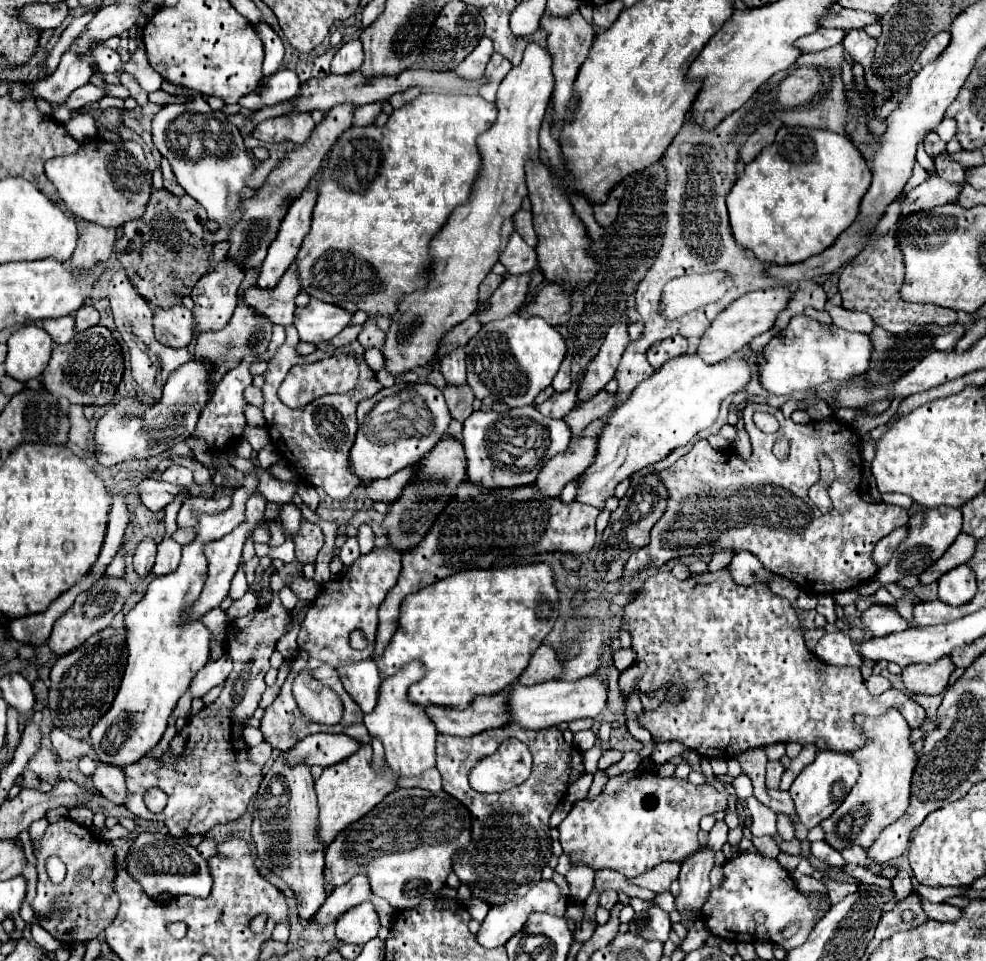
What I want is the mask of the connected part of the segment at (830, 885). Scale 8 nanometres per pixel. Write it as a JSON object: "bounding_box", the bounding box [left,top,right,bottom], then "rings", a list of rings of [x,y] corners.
{"bounding_box":[821,877,859,903],"rings":[[[823,877],[821,883],[827,887],[827,895],[829,895],[831,903],[837,903],[845,895],[849,895],[849,893],[859,889],[859,883],[841,883],[841,881],[835,881],[835,879],[829,879],[829,877]]]}

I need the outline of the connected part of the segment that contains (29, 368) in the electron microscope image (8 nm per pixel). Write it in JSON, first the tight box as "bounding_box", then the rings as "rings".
{"bounding_box":[5,325,53,383],"rings":[[[23,325],[9,337],[7,345],[9,353],[5,359],[5,371],[9,377],[25,383],[45,371],[53,349],[53,339],[39,325]]]}

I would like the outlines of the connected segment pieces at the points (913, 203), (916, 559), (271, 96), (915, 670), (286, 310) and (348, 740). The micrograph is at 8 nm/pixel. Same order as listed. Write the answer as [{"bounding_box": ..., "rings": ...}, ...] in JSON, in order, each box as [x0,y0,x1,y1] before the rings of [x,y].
[{"bounding_box":[901,175,963,217],"rings":[[[931,175],[927,181],[923,181],[921,185],[917,185],[915,189],[911,189],[907,193],[903,207],[901,207],[901,217],[909,215],[913,211],[925,211],[925,209],[933,209],[937,205],[953,203],[953,201],[957,201],[957,193],[961,191],[961,187],[963,185],[953,185],[937,175]]]},{"bounding_box":[877,507,961,585],"rings":[[[937,507],[937,509],[919,509],[915,515],[909,517],[909,537],[899,545],[899,549],[893,553],[891,561],[879,569],[877,579],[883,585],[897,583],[907,575],[921,575],[925,569],[929,569],[957,539],[961,533],[961,511],[955,507]]]},{"bounding_box":[239,69,299,109],"rings":[[[279,69],[275,75],[271,75],[261,93],[249,93],[245,95],[239,105],[245,107],[245,109],[261,109],[265,105],[277,105],[277,103],[283,103],[283,101],[289,101],[293,95],[297,95],[299,91],[299,77],[295,71],[289,71],[289,69]]]},{"bounding_box":[901,657,955,695],"rings":[[[941,657],[939,661],[929,663],[929,665],[919,663],[919,665],[903,667],[901,679],[911,693],[937,695],[937,693],[945,691],[953,669],[955,669],[955,665],[953,665],[951,657]]]},{"bounding_box":[245,259,301,325],"rings":[[[297,259],[285,271],[281,281],[271,289],[253,287],[245,291],[245,301],[257,309],[257,313],[269,317],[277,325],[293,325],[295,297],[301,293],[301,279],[297,277]]]},{"bounding_box":[287,733,361,767],"rings":[[[313,733],[305,737],[303,741],[299,741],[287,753],[287,761],[291,765],[305,763],[305,765],[329,767],[353,755],[359,747],[361,743],[355,737],[345,735],[345,733],[339,733],[339,735],[337,733]]]}]

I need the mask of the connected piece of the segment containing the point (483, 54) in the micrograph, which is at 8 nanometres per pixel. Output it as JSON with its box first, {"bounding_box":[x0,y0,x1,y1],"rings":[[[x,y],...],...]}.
{"bounding_box":[451,37,493,79],"rings":[[[483,37],[479,45],[473,49],[473,53],[469,53],[469,57],[465,57],[465,61],[457,65],[457,69],[453,69],[451,73],[463,79],[481,79],[491,53],[493,53],[493,43],[489,37]]]}

